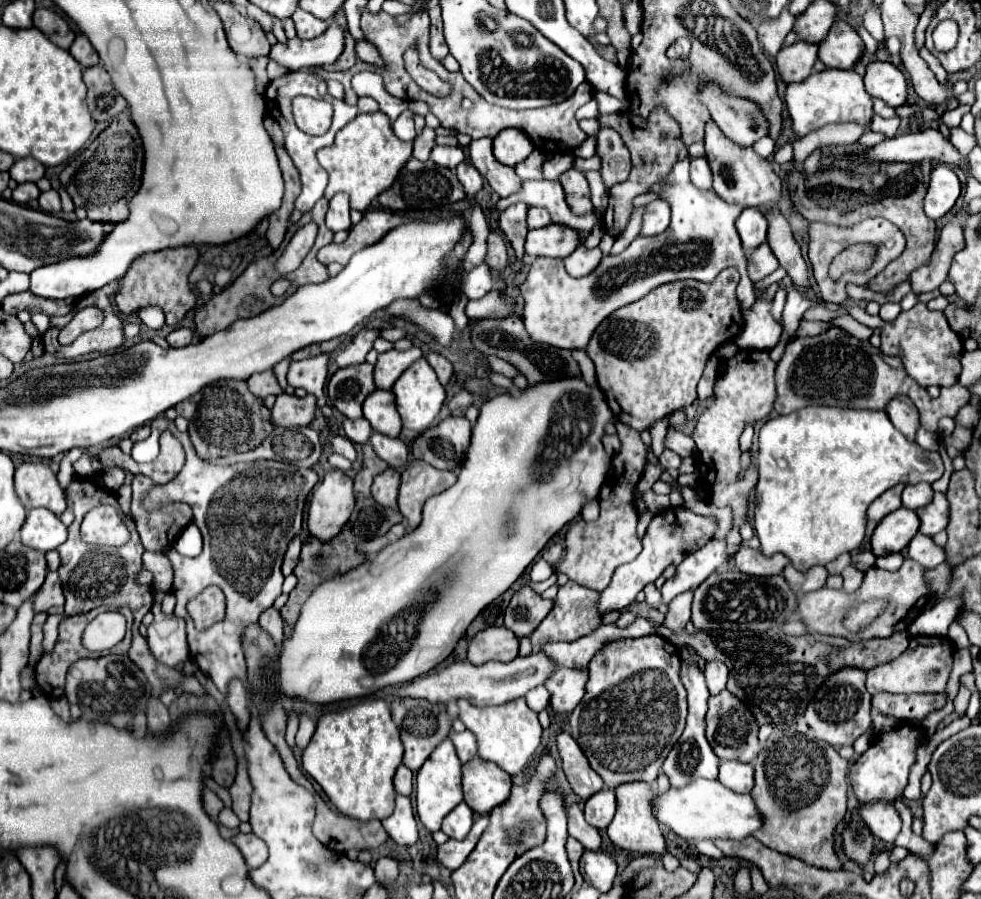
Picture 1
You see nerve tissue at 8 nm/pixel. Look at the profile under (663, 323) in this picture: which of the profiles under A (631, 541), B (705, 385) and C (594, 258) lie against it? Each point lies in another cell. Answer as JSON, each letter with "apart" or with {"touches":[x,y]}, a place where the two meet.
{"A":{"touches":[628,426]},"B":{"touches":[701,376]},"C":"apart"}

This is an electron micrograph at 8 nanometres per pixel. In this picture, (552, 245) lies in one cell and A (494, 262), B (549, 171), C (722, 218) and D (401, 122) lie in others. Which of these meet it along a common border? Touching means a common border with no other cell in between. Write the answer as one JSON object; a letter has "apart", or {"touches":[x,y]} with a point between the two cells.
{"A":"apart","B":"apart","C":{"touches":[547,256]},"D":"apart"}

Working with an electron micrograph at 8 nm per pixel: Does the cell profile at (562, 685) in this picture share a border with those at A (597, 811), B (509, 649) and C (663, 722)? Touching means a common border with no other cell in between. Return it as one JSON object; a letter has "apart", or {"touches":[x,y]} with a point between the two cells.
{"A":"apart","B":"apart","C":{"touches":[583,694]}}

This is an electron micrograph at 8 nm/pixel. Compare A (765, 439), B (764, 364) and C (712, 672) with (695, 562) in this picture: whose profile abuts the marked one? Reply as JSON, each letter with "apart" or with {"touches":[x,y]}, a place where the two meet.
{"A":"apart","B":{"touches":[727,547]},"C":"apart"}

